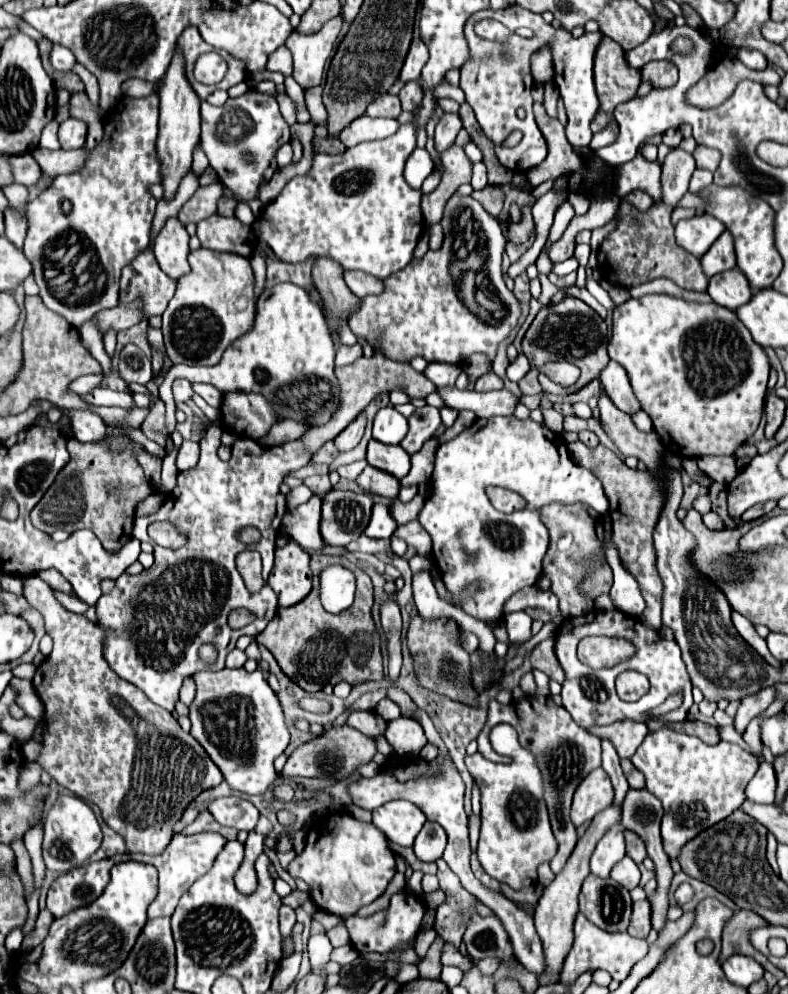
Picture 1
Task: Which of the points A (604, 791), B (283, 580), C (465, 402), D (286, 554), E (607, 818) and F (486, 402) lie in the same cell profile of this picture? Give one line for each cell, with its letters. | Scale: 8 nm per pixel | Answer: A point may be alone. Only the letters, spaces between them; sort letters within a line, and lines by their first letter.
A
B D
C F
E

